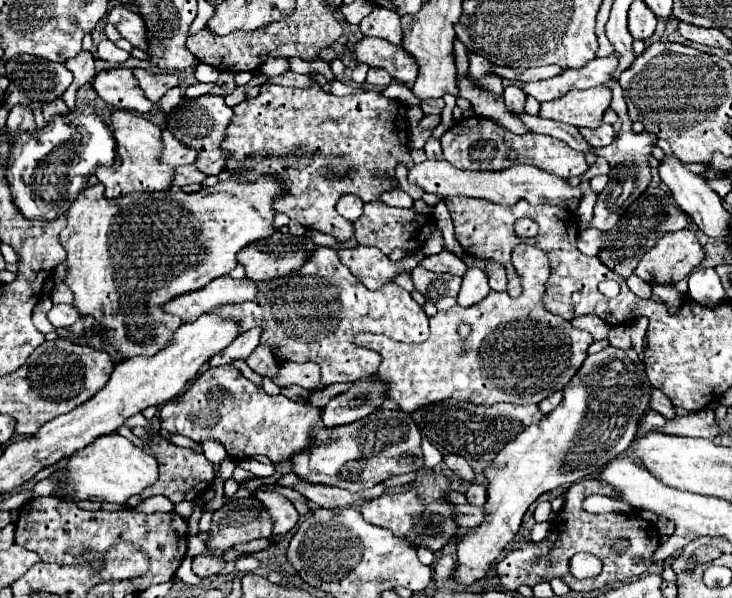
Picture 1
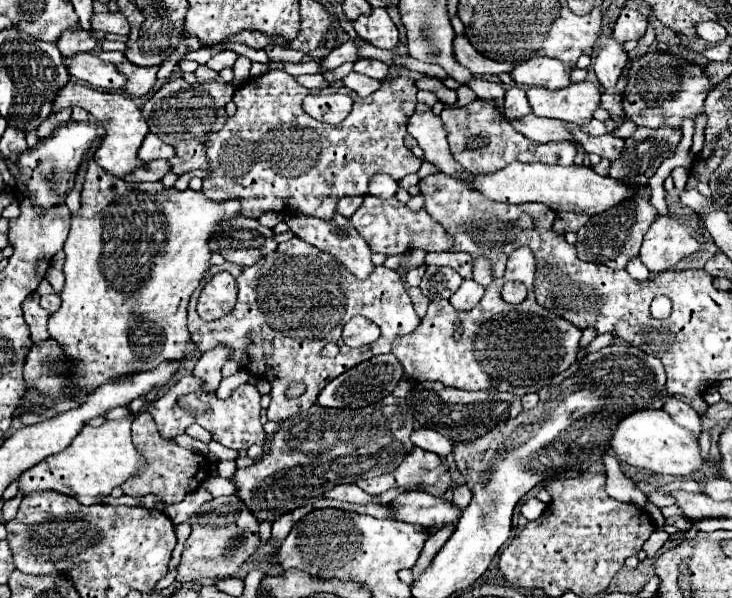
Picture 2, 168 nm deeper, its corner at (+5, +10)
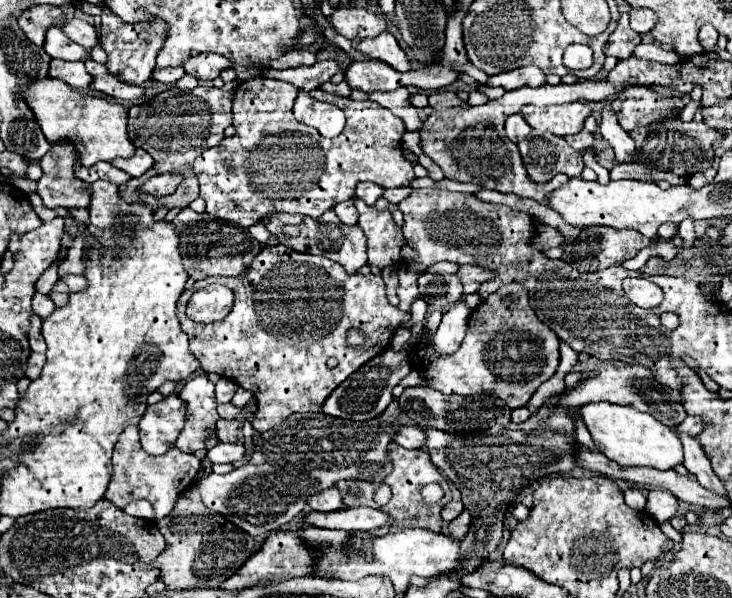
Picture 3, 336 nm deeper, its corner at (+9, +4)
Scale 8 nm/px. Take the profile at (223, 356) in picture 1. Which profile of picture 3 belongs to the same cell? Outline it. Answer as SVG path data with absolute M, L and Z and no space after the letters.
M198 374L180 390L180 400L186 404L186 424L176 440L176 448L184 452L210 450L220 440L216 438L216 398L214 384L206 374Z

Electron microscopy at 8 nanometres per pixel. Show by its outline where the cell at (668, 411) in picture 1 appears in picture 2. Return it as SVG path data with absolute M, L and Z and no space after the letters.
M666 396L662 408L672 416L674 422L678 422L680 426L684 426L690 432L694 432L694 436L700 436L702 434L700 418L698 418L698 414L686 402L682 402L682 400L674 398L674 396Z

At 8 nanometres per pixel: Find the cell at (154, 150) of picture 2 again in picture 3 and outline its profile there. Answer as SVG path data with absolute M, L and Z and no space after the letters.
M136 150L134 156L116 158L116 162L110 162L110 164L116 166L118 170L126 172L132 178L138 178L138 176L142 176L146 170L150 170L154 166L154 158L146 150Z

